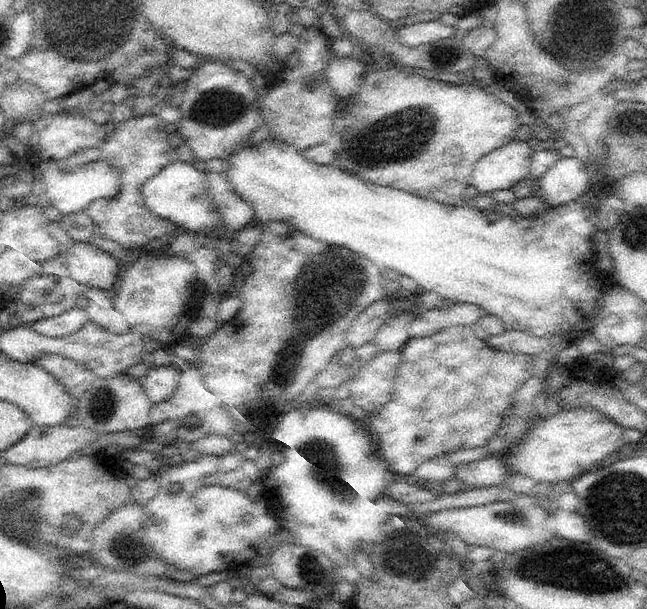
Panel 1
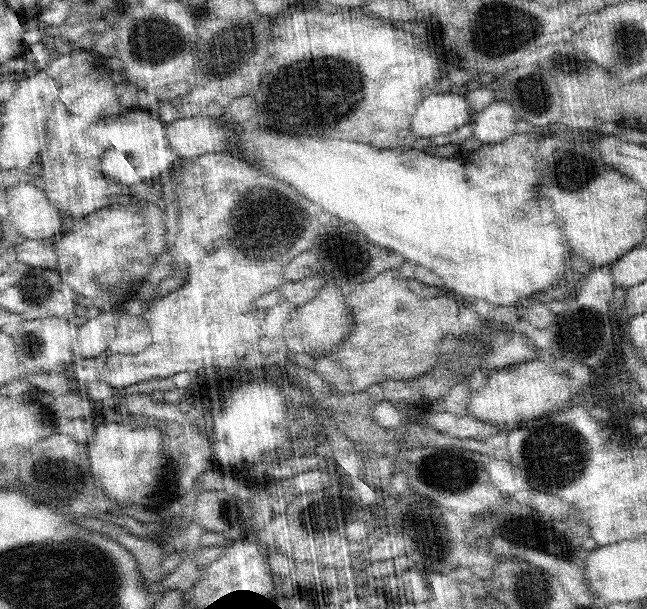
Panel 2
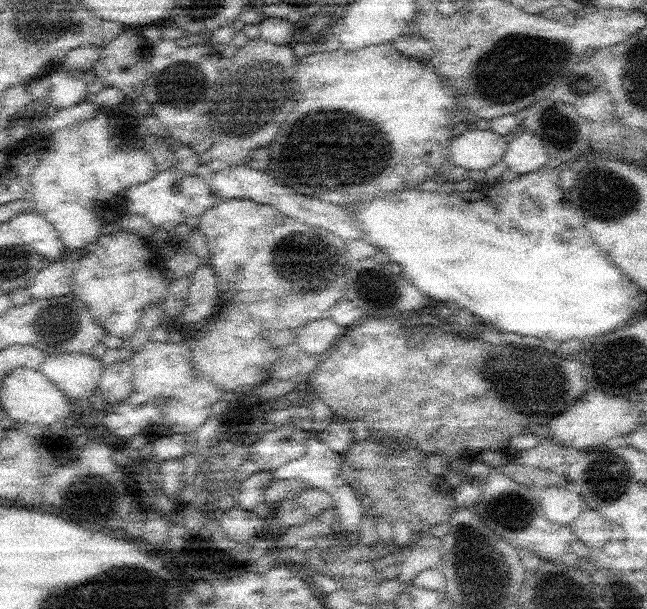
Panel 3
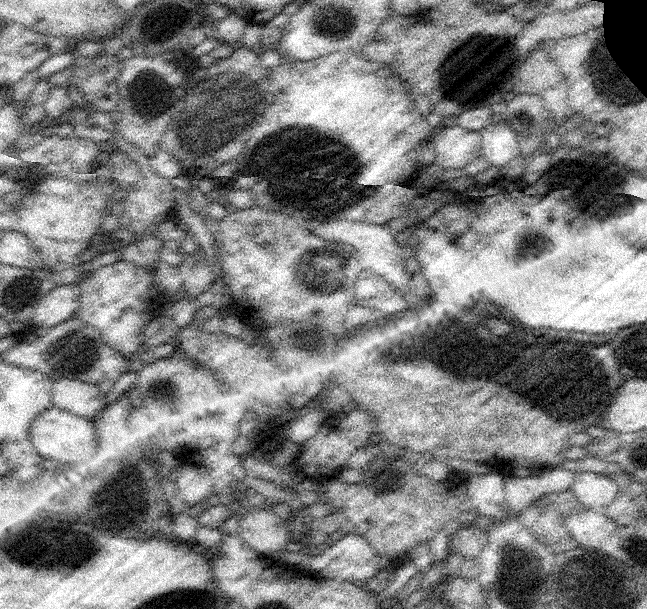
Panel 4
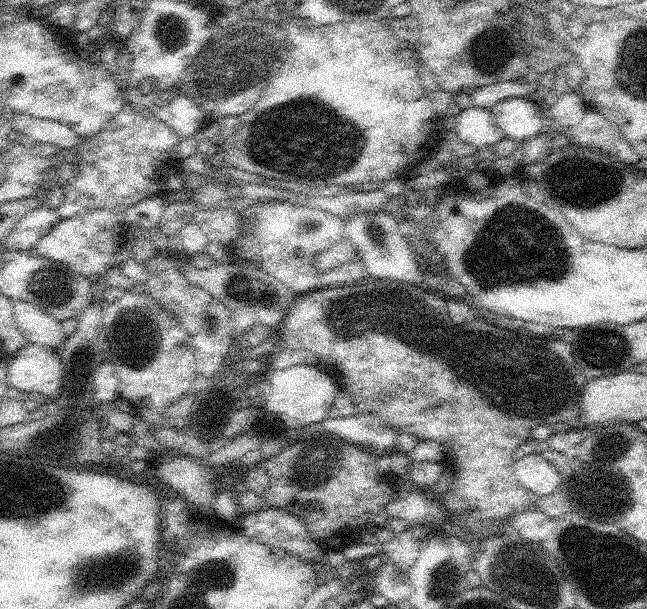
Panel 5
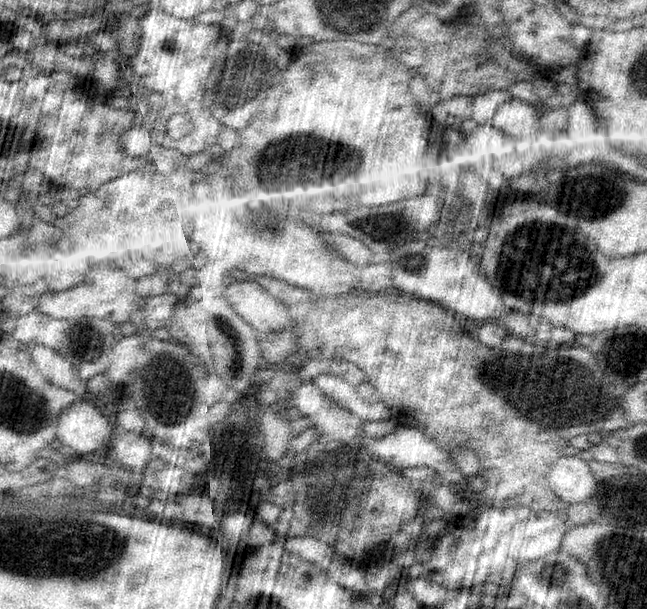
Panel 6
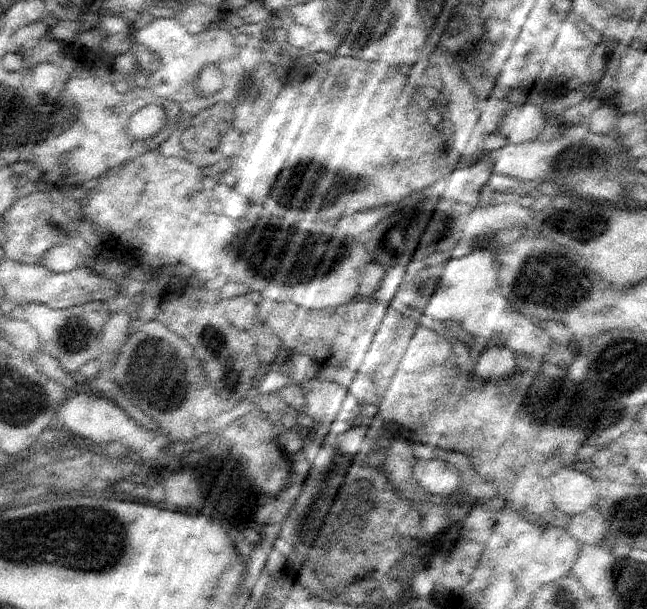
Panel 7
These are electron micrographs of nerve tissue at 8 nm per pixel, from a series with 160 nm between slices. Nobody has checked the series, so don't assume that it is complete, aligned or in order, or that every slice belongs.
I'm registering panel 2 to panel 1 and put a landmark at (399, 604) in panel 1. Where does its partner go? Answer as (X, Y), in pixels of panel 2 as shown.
(324, 557)

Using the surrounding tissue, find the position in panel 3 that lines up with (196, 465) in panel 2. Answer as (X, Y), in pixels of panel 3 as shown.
(226, 489)

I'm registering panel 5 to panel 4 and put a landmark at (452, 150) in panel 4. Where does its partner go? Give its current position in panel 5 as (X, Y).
(465, 127)

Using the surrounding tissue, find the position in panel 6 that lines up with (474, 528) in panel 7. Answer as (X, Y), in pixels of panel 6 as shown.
(477, 513)

